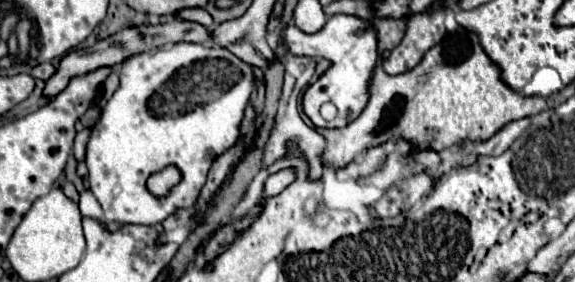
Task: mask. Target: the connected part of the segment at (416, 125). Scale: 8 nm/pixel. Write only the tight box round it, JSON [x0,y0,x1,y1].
[323,28,549,168]

